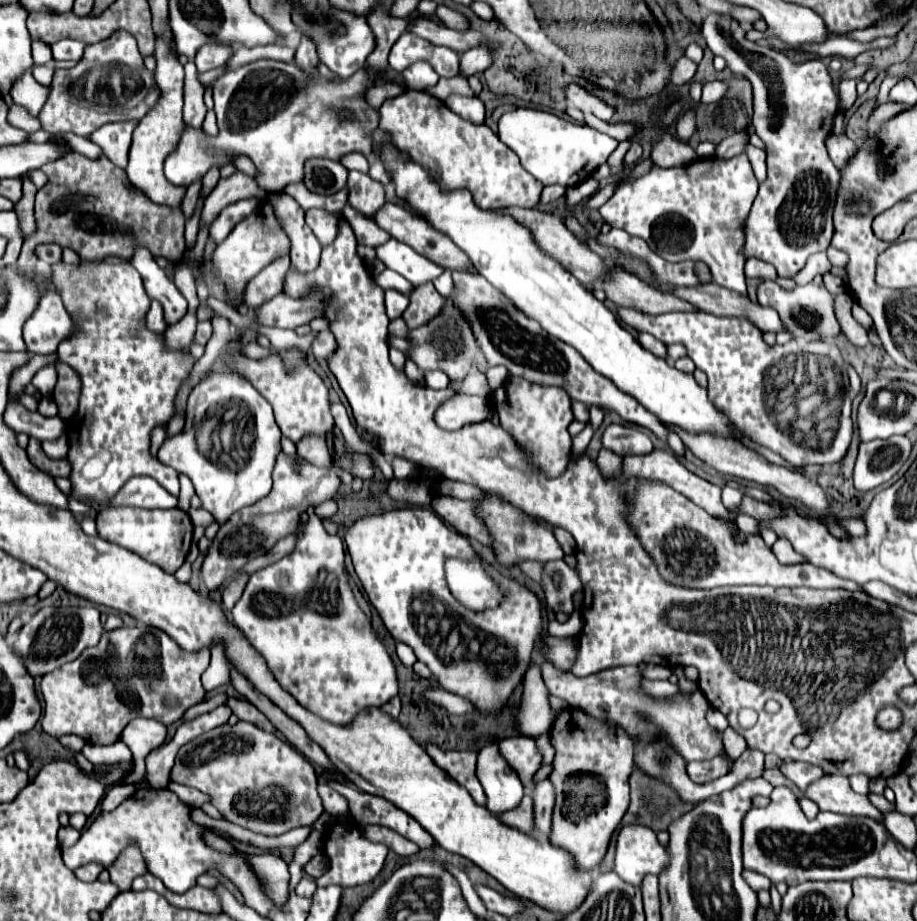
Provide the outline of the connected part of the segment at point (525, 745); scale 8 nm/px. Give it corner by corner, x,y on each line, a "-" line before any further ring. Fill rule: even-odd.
507,737
499,743
499,753
517,771
525,789
533,791
533,777
543,763
543,755
531,737

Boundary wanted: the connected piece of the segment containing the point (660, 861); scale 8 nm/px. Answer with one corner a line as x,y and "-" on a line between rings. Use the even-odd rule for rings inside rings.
627,825
617,835
613,871
633,887
641,887
645,875
659,875
669,865
669,851
657,841
657,833
645,825

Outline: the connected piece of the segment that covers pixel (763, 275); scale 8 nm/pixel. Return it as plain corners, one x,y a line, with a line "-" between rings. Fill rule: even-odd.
747,259
747,263
745,263
745,275
761,279
761,281
765,281
765,279
775,281
779,277
777,271
769,263
765,263
761,259

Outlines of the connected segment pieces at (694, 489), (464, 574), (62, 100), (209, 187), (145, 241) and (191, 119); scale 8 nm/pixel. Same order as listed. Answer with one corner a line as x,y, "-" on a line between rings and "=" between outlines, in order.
653,449
651,453
647,455
625,455
623,457
623,467
621,467
621,479
627,479
627,477
637,477
637,479
647,479
647,481
661,481
669,487
673,487
675,491
683,493
687,499
691,499
695,505
699,505
701,509
705,509
711,517
715,519
723,519
723,521
729,521
729,513
727,509
723,507
721,503
721,489
717,485
711,485
709,481
693,475
691,471
687,471
679,461
677,457
667,451
667,449
=
449,559
445,573
449,589
465,607
481,611
499,603
499,587
485,575
481,565
=
119,31
117,35
111,35
107,41
87,45
85,55
77,67
55,71
51,91
49,91
47,103
43,105
43,111
39,113
39,119
41,119
41,123
45,123
45,127
43,127
45,131
51,131
51,133
73,131
73,133
85,137
109,121
125,121
125,119
139,117
139,113
137,113
139,105
141,105
141,117
143,117
149,111
149,107
153,107
153,99
157,99
157,87
153,87
153,73
145,71
143,57
137,51
137,43
135,43
133,35
=
213,167
207,172
207,174
203,177
202,185
203,188
200,191
200,195
204,195
206,198
207,195
213,190
215,185
220,179
220,172
217,167
=
69,153
45,167
47,185
37,191
35,219
37,233
25,239
17,269
25,277
35,277
37,247
43,243
57,243
73,249
83,259
105,259
107,255
119,255
129,259
133,247
145,245
155,257
169,261
181,261
185,253
183,225
185,217
181,211
169,211
169,207
155,207
141,191
137,191
125,171
109,159
91,161
81,153
=
189,59
185,65
185,107
183,107
185,123
195,129
201,129
205,113
207,107
203,103
203,85
197,81
197,67
193,59

